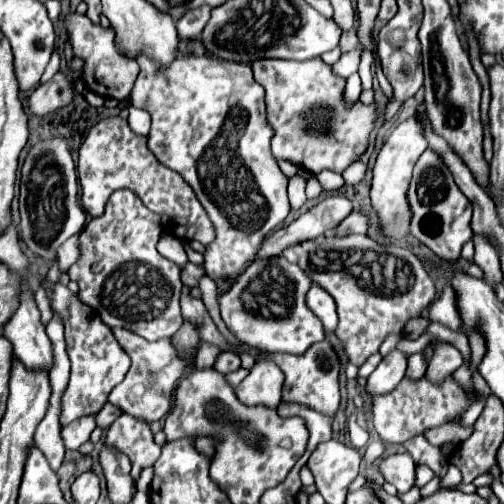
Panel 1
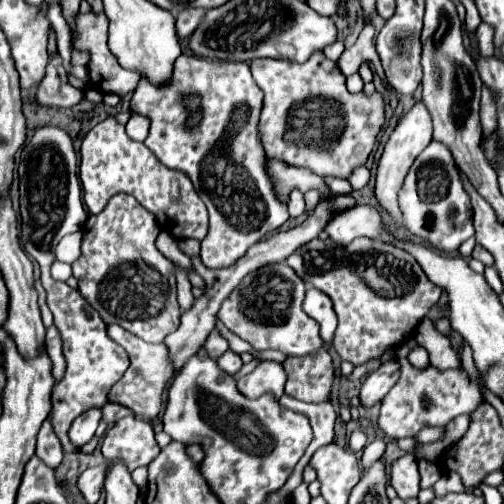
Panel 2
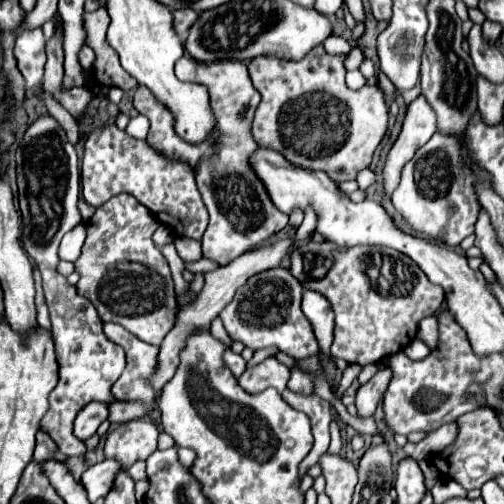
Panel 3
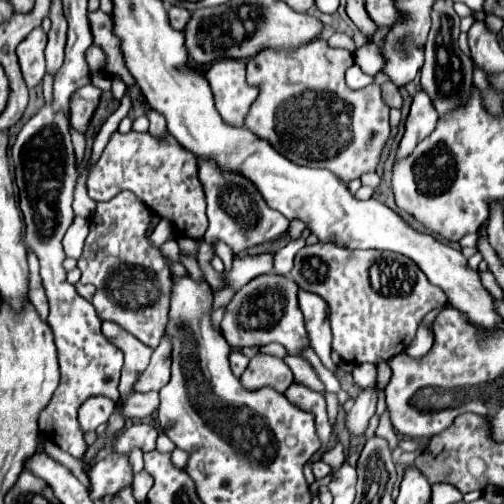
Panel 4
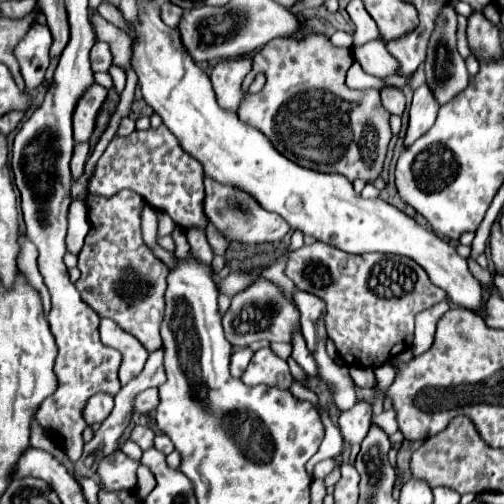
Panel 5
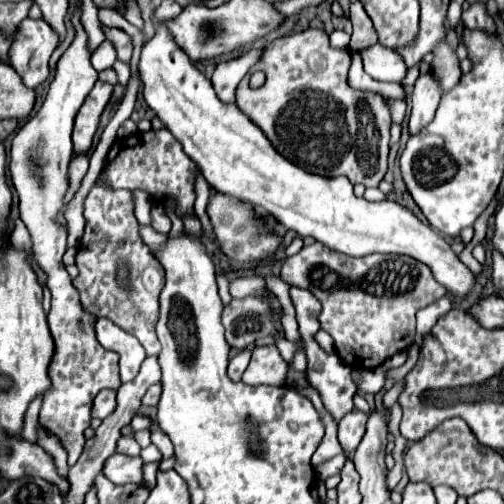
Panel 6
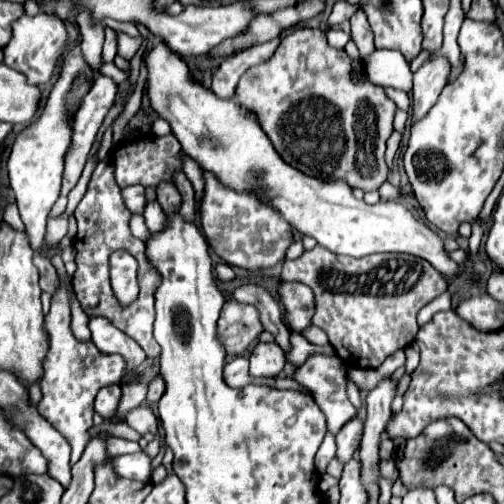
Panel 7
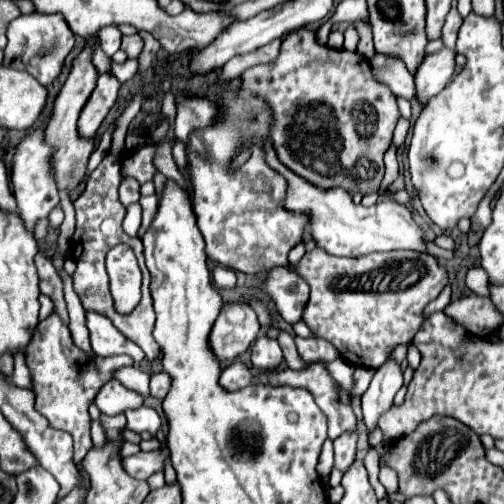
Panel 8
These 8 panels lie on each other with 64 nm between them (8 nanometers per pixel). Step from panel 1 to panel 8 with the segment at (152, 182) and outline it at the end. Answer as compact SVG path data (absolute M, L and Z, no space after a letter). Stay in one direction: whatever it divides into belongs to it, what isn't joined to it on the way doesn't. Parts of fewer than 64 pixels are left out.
M146 146L138 152L132 152L132 156L126 156L122 162L122 174L134 176L138 182L148 182L154 178L154 146Z

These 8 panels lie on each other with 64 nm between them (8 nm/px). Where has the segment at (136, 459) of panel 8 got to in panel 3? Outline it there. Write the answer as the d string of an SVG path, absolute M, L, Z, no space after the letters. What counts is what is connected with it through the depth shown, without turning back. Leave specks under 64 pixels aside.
M110 458L90 466L82 474L82 484L84 484L86 492L88 492L88 500L96 502L98 498L106 496L112 490L114 480L116 480L120 470L122 470L122 464L118 460L110 460Z

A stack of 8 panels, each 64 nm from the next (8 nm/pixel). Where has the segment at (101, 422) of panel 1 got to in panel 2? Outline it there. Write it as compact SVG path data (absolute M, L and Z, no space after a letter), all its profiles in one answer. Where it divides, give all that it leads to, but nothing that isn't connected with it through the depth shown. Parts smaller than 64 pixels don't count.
M108 402L106 406L102 406L102 420L108 424L108 426L114 426L118 420L122 420L124 416L130 416L132 410L126 408L126 406L120 406L116 402Z

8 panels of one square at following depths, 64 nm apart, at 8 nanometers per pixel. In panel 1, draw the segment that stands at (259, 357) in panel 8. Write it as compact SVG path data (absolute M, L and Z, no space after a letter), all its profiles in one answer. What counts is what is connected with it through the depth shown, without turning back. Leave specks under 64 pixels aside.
M256 362L250 374L236 386L236 396L244 404L268 404L276 408L282 400L284 374L276 362Z

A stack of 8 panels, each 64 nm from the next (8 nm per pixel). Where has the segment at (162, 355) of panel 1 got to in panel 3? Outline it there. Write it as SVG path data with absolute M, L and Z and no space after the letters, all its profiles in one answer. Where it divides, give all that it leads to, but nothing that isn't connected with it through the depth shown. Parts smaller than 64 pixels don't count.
M106 322L103 331L108 340L122 346L126 352L126 368L112 388L114 396L118 400L152 400L156 392L146 384L146 380L154 372L158 348L138 340L114 322Z

